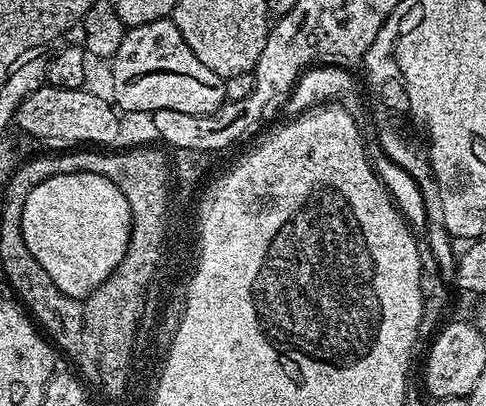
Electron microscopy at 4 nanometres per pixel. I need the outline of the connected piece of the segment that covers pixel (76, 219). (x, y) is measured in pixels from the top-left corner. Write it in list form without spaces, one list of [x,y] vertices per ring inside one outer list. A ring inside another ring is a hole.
[[[90,172],[50,176],[50,180],[42,180],[38,188],[26,196],[26,204],[22,208],[22,236],[26,248],[46,268],[46,276],[56,278],[60,286],[64,286],[67,294],[85,294],[116,266],[120,258],[120,250],[124,250],[124,238],[130,238],[132,230],[132,213],[130,204],[126,204],[126,196],[118,187],[106,180],[106,176],[92,175]]]

